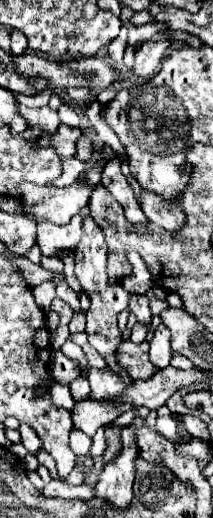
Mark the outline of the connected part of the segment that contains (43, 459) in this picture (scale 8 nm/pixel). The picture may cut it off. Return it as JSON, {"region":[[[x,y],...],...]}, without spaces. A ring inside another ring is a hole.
{"region":[[[40,449],[36,453],[36,458],[37,458],[39,464],[47,467],[52,479],[59,480],[59,475],[57,472],[56,463],[50,454],[45,452],[43,449]]]}

